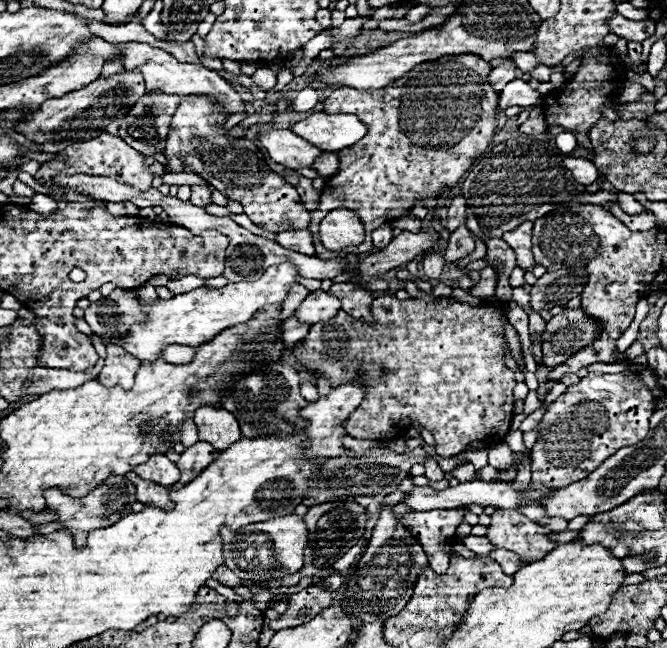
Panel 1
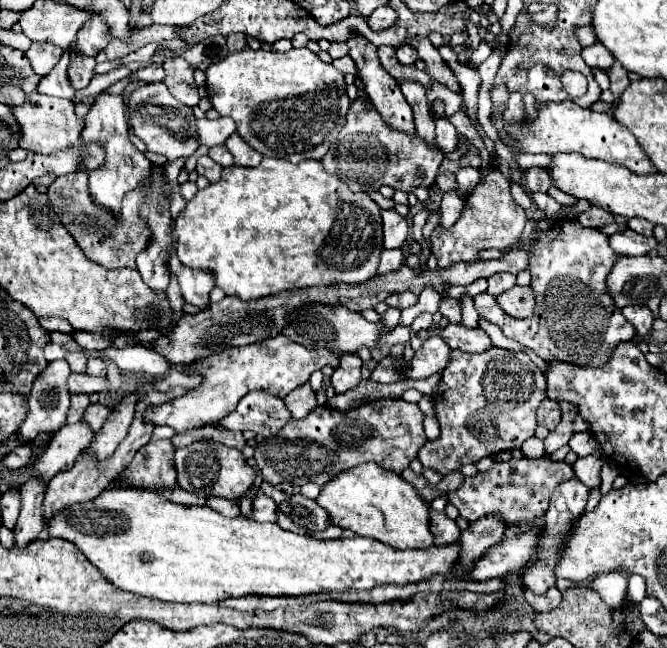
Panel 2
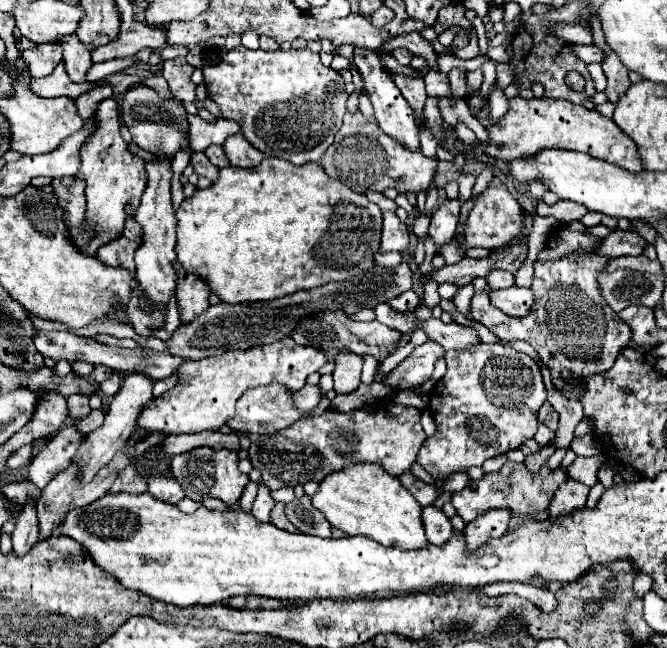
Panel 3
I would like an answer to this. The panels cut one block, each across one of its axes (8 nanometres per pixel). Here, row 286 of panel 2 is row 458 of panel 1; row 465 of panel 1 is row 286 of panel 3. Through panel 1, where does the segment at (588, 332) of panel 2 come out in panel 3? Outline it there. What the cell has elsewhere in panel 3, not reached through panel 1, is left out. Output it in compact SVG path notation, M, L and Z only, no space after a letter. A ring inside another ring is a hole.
M564 226L560 232L552 234L552 240L554 246L544 246L534 262L534 308L530 310L530 316L516 318L504 314L490 304L486 292L474 294L472 316L504 342L526 340L550 368L552 382L562 388L568 398L578 398L582 394L582 386L568 386L562 378L606 372L606 368L612 368L618 352L630 344L632 332L630 326L604 302L596 280L610 260L594 252L594 248L602 244L602 238L586 232L574 232Z

